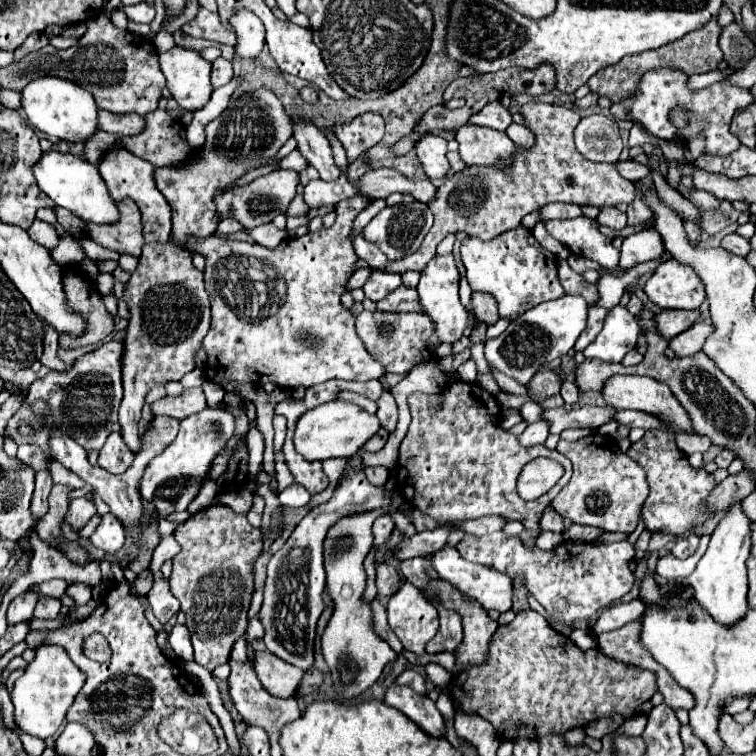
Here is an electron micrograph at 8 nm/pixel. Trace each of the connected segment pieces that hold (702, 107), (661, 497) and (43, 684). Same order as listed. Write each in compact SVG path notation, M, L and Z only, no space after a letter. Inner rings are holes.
M657 68L657 70L649 70L641 76L639 86L631 96L625 96L617 104L611 104L611 114L617 120L639 122L653 136L669 140L669 142L677 140L677 138L689 142L697 136L703 136L705 138L705 154L729 156L733 150L737 150L741 146L739 138L735 138L729 132L729 124L731 124L733 114L737 112L737 108L747 108L753 102L755 102L755 98L751 94L751 90L731 86L727 80L717 82L705 90L691 90L687 86L687 74L685 72L675 70L675 68ZM677 106L689 112L689 122L683 128L677 128L669 120L671 110Z
M647 432L639 442L631 444L627 456L635 458L635 462L639 462L647 472L651 492L643 506L643 522L649 532L667 532L671 536L679 536L691 532L709 518L709 514L703 512L703 498L715 488L715 478L705 470L693 470L689 466L685 452L681 452L675 444L673 432Z
M41 646L37 650L35 660L27 666L25 674L17 678L13 692L11 692L11 702L15 706L15 726L31 736L37 736L41 740L53 736L59 726L65 720L65 714L79 694L79 690L85 684L85 674L63 654L61 646Z

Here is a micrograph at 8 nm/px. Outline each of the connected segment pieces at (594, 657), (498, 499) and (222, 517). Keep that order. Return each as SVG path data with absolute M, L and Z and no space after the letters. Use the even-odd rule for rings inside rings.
M523 610L516 614L511 624L499 626L489 646L487 664L469 668L459 676L453 676L449 682L449 690L451 696L457 700L457 706L489 720L503 740L537 740L547 734L565 734L571 728L585 726L603 716L633 716L637 706L651 700L651 696L657 692L657 682L655 672L613 660L605 656L599 648L583 652L567 636L549 628L547 620L541 614L537 614L535 610Z
M459 380L443 390L441 396L415 392L409 396L409 408L413 420L401 442L397 462L397 490L407 502L423 514L439 520L441 526L449 520L469 520L497 514L505 520L519 520L533 538L543 532L539 524L543 510L571 480L573 470L569 458L559 452L551 452L545 446L523 448L517 436L499 426L501 408L497 400L477 384ZM539 456L557 460L565 468L565 474L539 500L523 500L517 494L517 476L527 462Z
M215 504L181 522L175 530L175 540L181 544L181 552L173 558L173 574L169 578L169 586L187 616L187 628L195 648L195 662L211 672L219 664L227 664L233 644L247 630L247 612L251 606L251 594L255 590L253 566L263 552L263 534L247 522L245 514L235 514L227 506Z

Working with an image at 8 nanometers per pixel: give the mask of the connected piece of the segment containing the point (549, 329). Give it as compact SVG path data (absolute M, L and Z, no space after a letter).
M563 296L527 310L527 314L521 314L521 318L511 322L499 338L485 344L487 362L525 386L533 374L537 374L543 366L557 362L575 346L579 334L585 330L587 308L589 306L583 298Z

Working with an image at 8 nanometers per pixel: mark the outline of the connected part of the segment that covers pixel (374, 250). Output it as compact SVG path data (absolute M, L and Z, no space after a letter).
M359 232L359 234L355 236L353 248L355 248L355 252L357 252L359 258L363 258L363 260L369 262L371 268L383 268L383 266L387 264L385 254L383 254L377 246L373 246L371 242L365 240L365 238L363 238L363 232Z

